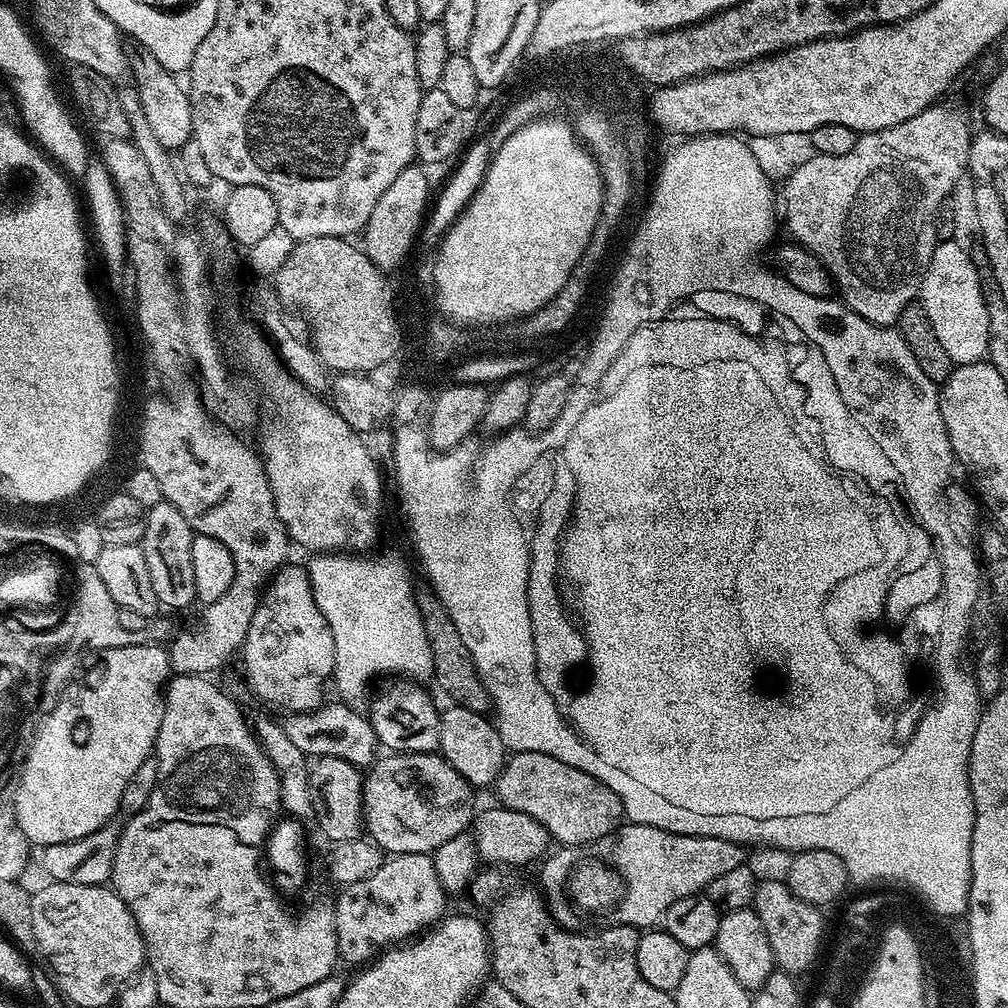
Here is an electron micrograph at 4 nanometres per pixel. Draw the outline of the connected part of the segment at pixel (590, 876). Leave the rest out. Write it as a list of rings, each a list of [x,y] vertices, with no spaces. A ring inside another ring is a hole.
[[[629,823],[593,844],[560,846],[555,850],[539,865],[538,888],[553,920],[569,930],[618,926],[651,929],[663,921],[666,910],[678,898],[703,893],[714,878],[722,878],[722,874],[746,864],[745,845],[738,842],[670,834],[654,826]]]

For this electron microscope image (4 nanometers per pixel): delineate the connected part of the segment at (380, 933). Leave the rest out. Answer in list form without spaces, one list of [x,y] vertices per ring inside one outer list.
[[[429,853],[389,855],[380,869],[374,871],[368,878],[354,882],[348,887],[339,889],[340,897],[334,900],[336,909],[336,941],[338,942],[338,956],[348,964],[364,966],[381,952],[403,944],[421,935],[425,930],[439,925],[445,919],[444,899],[446,893],[442,882],[438,878],[438,870],[434,866]]]

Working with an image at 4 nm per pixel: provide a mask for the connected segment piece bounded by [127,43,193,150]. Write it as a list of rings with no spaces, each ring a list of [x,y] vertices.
[[[133,43],[127,53],[130,76],[136,79],[134,90],[140,95],[142,111],[146,114],[155,137],[168,149],[183,149],[183,144],[193,139],[192,97],[189,96],[187,87],[183,83],[180,85],[176,81],[179,79],[166,71],[162,62],[158,62],[158,58],[154,58],[154,54],[150,54],[150,50],[146,50],[141,44]]]

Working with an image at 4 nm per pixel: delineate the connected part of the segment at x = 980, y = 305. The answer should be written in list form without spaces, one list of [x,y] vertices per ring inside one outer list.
[[[952,238],[939,241],[924,271],[919,301],[926,310],[938,342],[945,347],[953,365],[972,364],[987,355],[989,312],[981,294],[979,269],[973,255]]]

